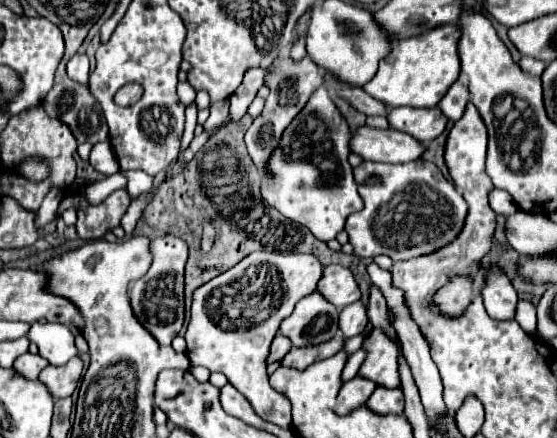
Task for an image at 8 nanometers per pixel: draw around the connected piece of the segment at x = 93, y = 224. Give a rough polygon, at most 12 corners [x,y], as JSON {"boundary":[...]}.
{"boundary":[[113,191],[99,207],[81,207],[77,233],[91,241],[121,223],[131,197]]}

